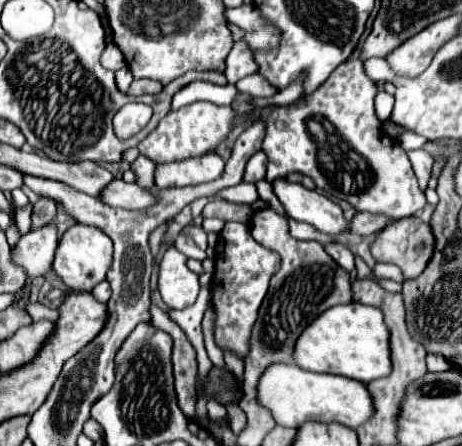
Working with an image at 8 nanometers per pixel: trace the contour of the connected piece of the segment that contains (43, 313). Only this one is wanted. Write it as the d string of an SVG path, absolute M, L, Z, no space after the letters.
M27 300L27 310L29 310L29 314L33 316L33 320L37 322L37 320L57 320L59 318L59 310L57 308L49 308L49 306L45 306L45 304L41 304L41 302L37 302L37 304L31 304L29 300Z

